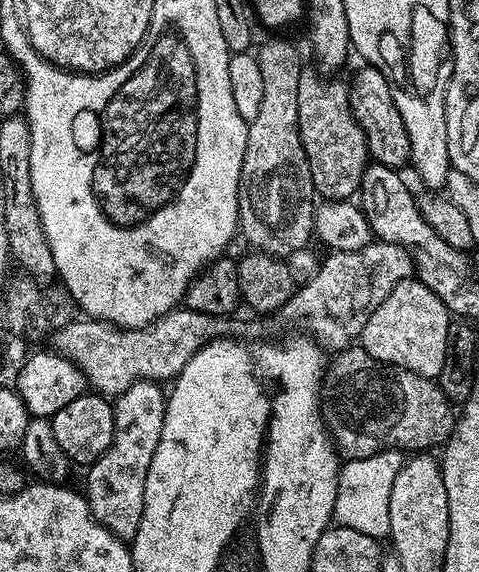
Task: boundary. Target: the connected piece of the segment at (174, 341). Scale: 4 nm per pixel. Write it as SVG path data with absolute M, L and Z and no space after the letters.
M179 306L172 312L157 316L143 328L118 328L104 320L75 318L54 333L52 348L82 371L87 385L95 393L113 398L141 380L173 381L180 370L184 370L192 354L200 351L205 344L219 338L242 335L242 328L234 318L209 316Z

